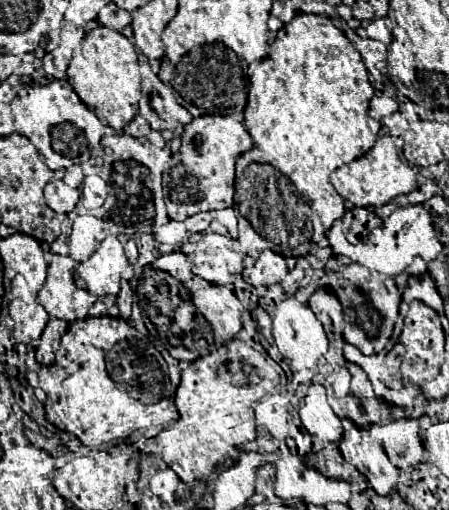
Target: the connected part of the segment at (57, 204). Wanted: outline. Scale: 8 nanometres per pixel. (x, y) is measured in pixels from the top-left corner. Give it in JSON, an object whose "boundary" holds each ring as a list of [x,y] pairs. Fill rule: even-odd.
{"boundary":[[[52,179],[46,185],[46,203],[48,207],[52,207],[52,211],[68,215],[80,205],[80,191],[68,187],[58,179]]]}

